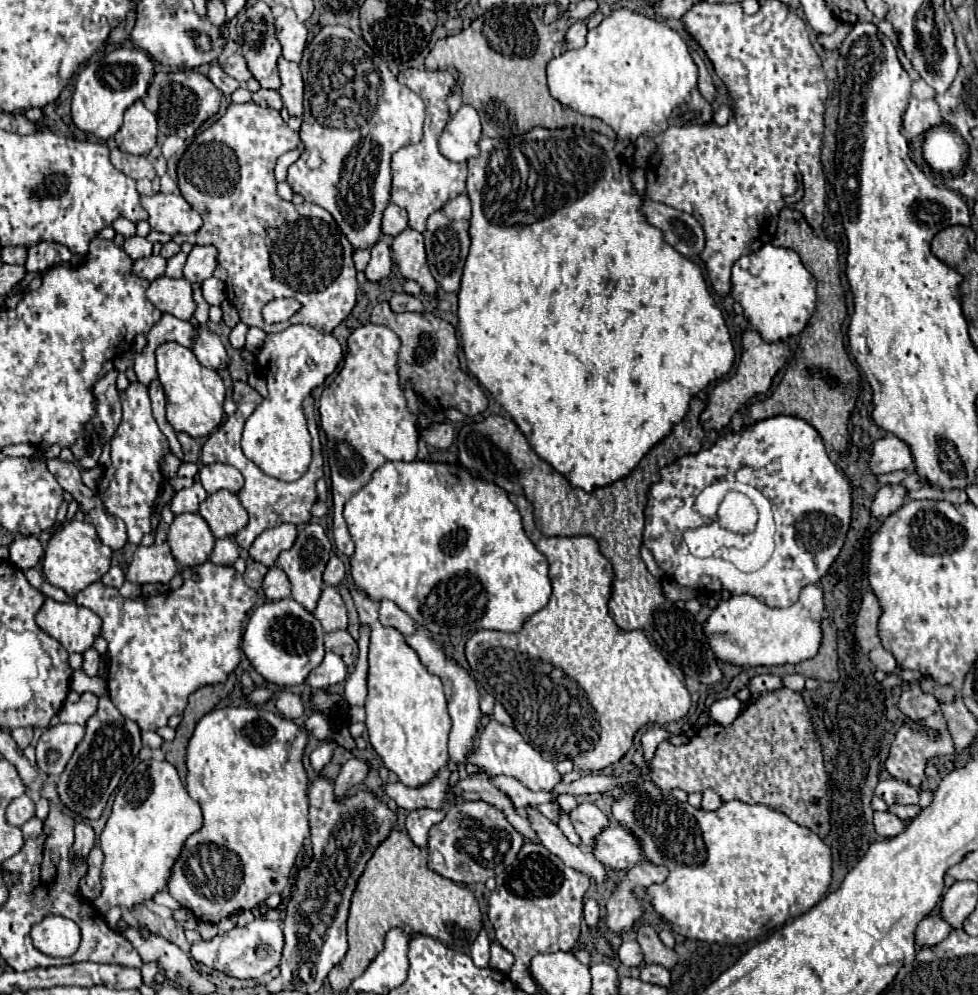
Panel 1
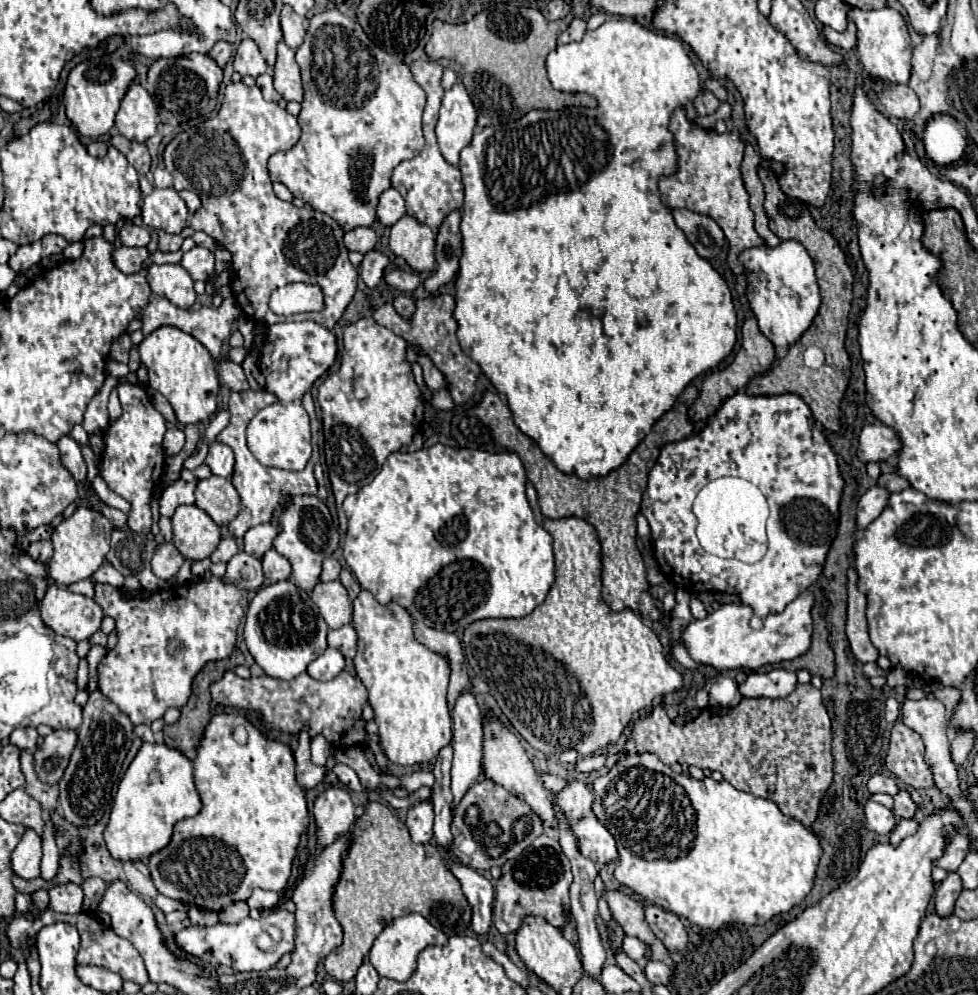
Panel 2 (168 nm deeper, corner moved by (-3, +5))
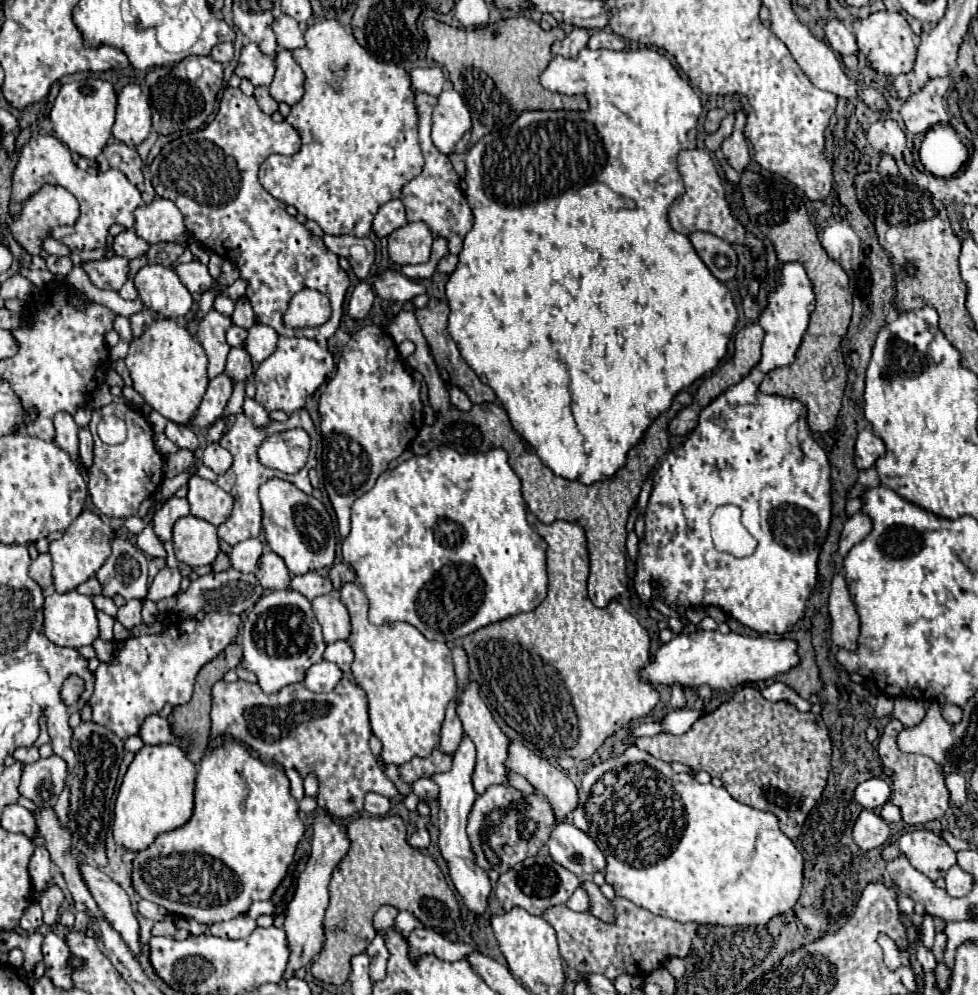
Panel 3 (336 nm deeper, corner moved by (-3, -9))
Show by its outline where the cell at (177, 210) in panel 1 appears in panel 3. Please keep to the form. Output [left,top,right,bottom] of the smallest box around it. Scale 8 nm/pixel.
[134,198,186,244]

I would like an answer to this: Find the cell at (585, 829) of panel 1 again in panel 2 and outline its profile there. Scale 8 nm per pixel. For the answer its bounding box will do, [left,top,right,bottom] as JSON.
[554,780,594,822]

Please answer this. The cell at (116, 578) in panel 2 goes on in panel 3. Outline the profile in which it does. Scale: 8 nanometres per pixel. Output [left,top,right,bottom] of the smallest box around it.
[76,576,102,596]

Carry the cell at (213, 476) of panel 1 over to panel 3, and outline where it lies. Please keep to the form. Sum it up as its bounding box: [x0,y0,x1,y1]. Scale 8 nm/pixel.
[202,444,232,474]

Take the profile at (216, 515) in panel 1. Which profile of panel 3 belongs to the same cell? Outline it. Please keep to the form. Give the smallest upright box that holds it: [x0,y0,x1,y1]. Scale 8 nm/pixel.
[188,476,234,526]

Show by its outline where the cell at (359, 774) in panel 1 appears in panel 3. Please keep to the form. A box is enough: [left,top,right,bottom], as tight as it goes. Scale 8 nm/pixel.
[284,812,350,978]

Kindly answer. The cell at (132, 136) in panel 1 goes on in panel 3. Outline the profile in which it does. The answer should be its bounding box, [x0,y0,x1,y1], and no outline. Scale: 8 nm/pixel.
[114,84,152,148]

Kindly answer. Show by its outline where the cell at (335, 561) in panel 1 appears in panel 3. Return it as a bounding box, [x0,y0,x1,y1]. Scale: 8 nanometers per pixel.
[292,572,332,600]

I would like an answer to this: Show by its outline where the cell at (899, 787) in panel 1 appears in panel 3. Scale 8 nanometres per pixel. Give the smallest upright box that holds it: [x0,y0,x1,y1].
[856,778,890,810]

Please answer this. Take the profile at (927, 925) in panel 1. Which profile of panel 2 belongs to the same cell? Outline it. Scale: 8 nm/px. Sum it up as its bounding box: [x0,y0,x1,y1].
[936,872,962,916]

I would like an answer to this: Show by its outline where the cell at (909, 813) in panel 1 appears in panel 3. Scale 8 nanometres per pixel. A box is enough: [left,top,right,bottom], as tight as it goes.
[878,720,950,826]

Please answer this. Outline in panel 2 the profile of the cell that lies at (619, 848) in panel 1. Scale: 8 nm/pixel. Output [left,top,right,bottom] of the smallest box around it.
[570,814,618,864]

